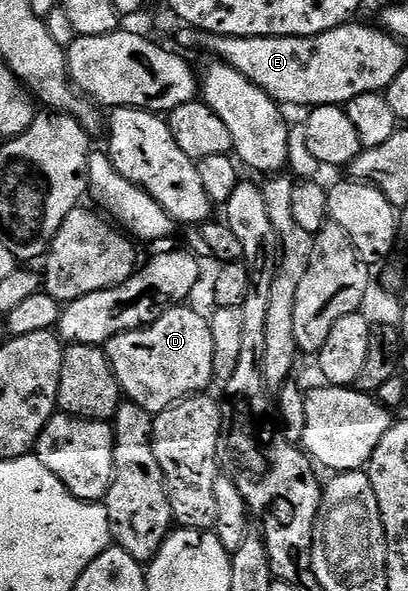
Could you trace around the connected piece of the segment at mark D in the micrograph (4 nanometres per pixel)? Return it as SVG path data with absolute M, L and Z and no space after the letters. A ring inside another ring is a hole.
M174 306L158 315L154 324L146 324L143 328L134 328L132 332L124 332L111 338L104 344L105 357L109 359L111 370L122 393L132 403L143 406L151 414L167 410L172 404L185 399L186 396L201 394L206 391L213 379L213 343L209 321L204 315L200 316L189 306Z

